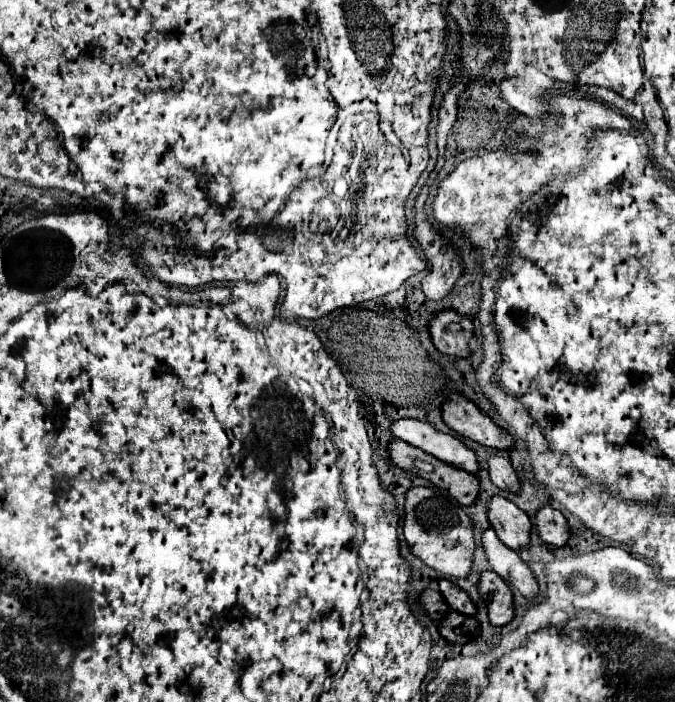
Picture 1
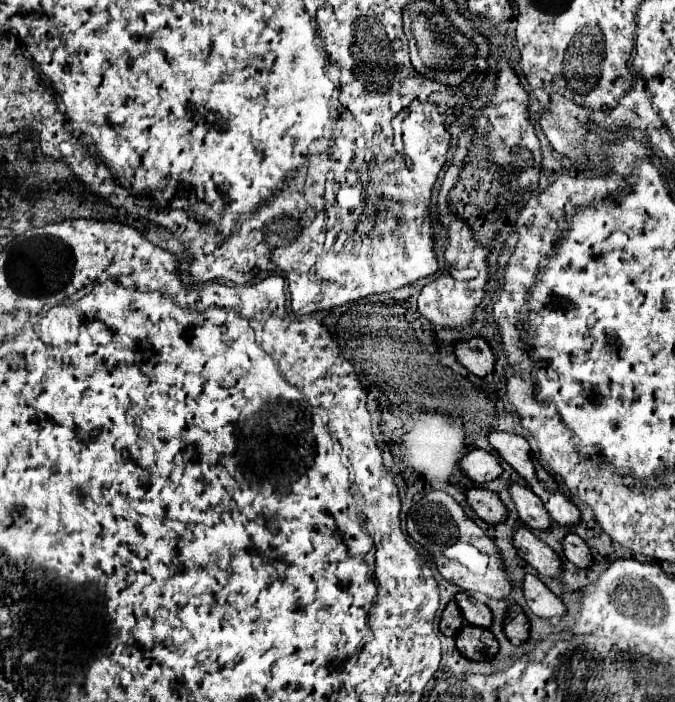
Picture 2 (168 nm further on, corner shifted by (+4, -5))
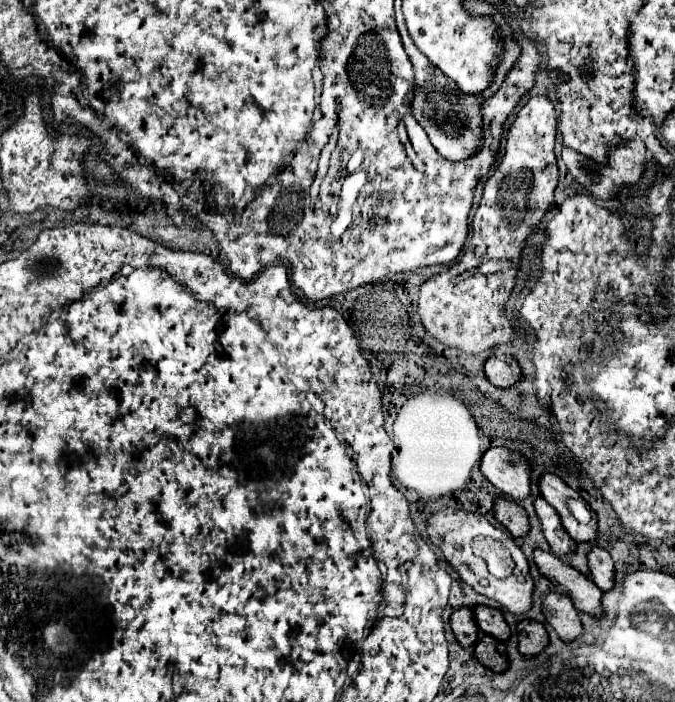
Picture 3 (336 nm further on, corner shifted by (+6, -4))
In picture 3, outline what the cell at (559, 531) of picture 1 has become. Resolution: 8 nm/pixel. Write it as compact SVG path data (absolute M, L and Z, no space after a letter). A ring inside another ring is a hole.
M592 547L588 553L588 565L592 571L592 581L602 589L610 591L614 587L614 561L608 551L600 547Z

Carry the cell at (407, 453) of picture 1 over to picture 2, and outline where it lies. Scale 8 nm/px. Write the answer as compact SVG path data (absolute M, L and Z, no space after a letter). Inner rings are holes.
M464 488L468 506L488 524L498 524L506 518L506 508L502 506L500 498L484 488Z

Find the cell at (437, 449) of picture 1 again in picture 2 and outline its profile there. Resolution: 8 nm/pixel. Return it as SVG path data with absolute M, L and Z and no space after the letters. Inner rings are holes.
M472 450L470 454L466 454L460 460L460 468L466 474L466 478L478 484L494 480L502 474L502 466L498 464L498 460L484 450Z

